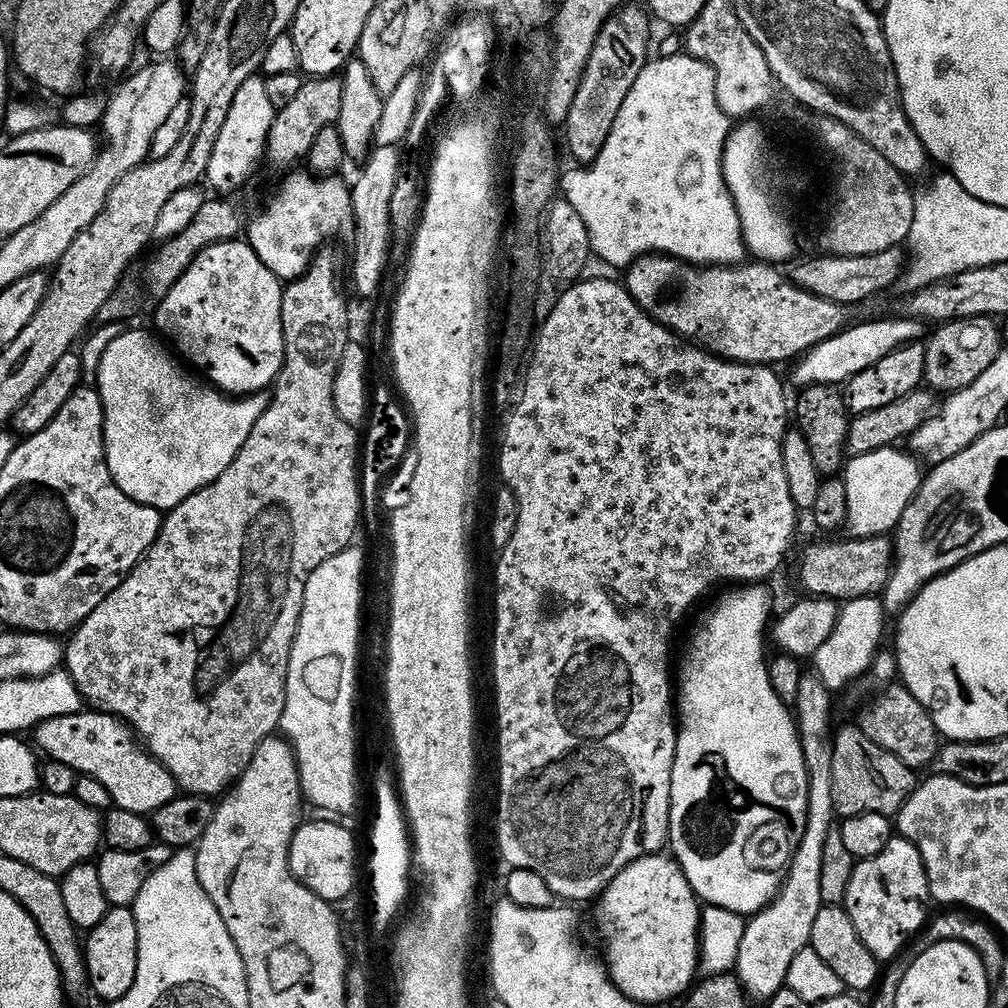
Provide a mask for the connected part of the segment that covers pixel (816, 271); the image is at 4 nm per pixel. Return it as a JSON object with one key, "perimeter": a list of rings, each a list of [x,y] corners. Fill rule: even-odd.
{"perimeter":[[[897,246],[886,250],[874,250],[874,254],[850,254],[849,256],[808,256],[801,264],[796,264],[790,271],[790,279],[802,290],[841,306],[860,304],[871,296],[887,290],[901,278],[906,267],[906,252]]]}

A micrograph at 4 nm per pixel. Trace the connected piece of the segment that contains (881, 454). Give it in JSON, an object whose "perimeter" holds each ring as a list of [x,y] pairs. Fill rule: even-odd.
{"perimeter":[[[896,446],[879,448],[866,454],[857,456],[849,455],[842,468],[842,479],[848,487],[848,518],[846,528],[849,528],[853,537],[857,536],[879,536],[888,534],[900,521],[902,510],[912,501],[912,495],[916,493],[917,486],[922,479],[922,468],[919,463],[907,451],[899,452],[901,449]]]}

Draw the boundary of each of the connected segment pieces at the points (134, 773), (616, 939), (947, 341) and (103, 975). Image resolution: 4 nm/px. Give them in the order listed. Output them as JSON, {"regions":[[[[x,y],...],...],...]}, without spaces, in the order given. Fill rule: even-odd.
{"regions":[[[[95,710],[62,714],[58,718],[46,718],[36,725],[34,735],[35,747],[41,753],[44,751],[49,761],[65,764],[81,776],[102,782],[117,808],[151,814],[178,795],[176,780],[166,766],[148,753],[136,733],[117,716]]],[[[653,854],[630,862],[605,886],[598,903],[596,918],[602,924],[604,934],[602,960],[608,977],[621,994],[635,1000],[637,1005],[644,1006],[660,1004],[663,1000],[675,1001],[693,987],[700,959],[702,904],[692,891],[686,874],[671,855]]],[[[991,316],[946,320],[931,329],[924,344],[926,362],[924,363],[923,383],[940,394],[956,392],[962,386],[970,386],[990,362],[1002,350],[997,321]]],[[[112,906],[93,928],[87,929],[82,940],[84,965],[88,971],[88,986],[105,1002],[122,998],[134,982],[138,966],[138,926],[131,907]]]]}

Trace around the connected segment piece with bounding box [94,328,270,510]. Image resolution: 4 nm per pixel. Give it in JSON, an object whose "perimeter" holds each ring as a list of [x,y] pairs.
{"perimeter":[[[132,328],[129,332],[117,331],[97,366],[94,387],[104,407],[104,453],[114,482],[122,494],[134,498],[139,504],[167,510],[178,506],[178,502],[182,502],[191,492],[214,482],[214,478],[230,466],[270,400],[264,394],[235,396],[221,392],[193,375],[169,351],[159,335],[149,332],[143,332],[140,328]]]}

